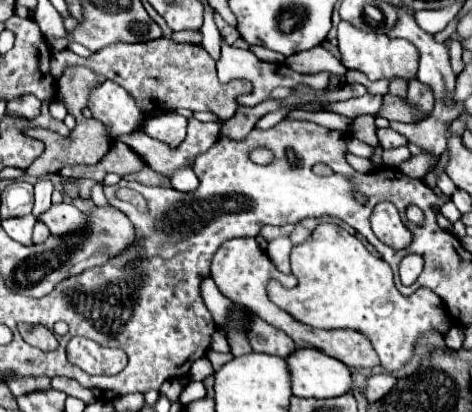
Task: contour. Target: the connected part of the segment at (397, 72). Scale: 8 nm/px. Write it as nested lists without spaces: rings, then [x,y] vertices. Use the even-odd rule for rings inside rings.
[[[340,22],[338,24],[338,48],[342,52],[342,64],[346,68],[354,68],[364,72],[370,80],[380,80],[380,78],[412,78],[416,76],[416,68],[418,68],[418,50],[406,42],[406,40],[392,40],[386,34],[368,34],[362,30],[356,30],[352,24],[348,22]]]

